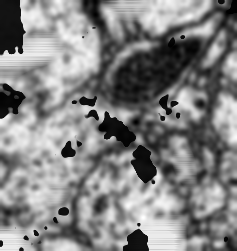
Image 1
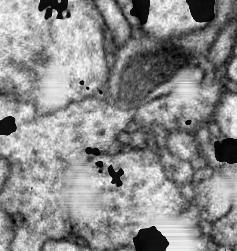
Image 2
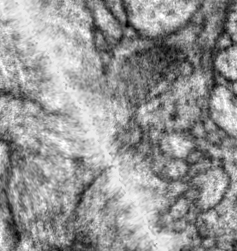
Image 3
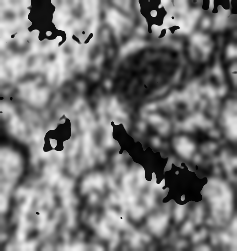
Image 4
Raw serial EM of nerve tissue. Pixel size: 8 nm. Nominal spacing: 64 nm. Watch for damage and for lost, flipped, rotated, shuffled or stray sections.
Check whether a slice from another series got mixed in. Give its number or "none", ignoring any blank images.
none

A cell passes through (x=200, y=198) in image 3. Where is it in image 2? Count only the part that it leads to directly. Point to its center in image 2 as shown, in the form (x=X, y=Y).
(x=214, y=195)

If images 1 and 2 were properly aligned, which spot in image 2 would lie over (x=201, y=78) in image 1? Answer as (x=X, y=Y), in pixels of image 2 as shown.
(x=206, y=79)

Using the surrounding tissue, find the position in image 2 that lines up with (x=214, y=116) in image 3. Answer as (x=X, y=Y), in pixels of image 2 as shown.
(x=221, y=123)

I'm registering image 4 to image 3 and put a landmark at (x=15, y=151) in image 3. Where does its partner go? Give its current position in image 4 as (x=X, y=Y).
(x=28, y=161)

